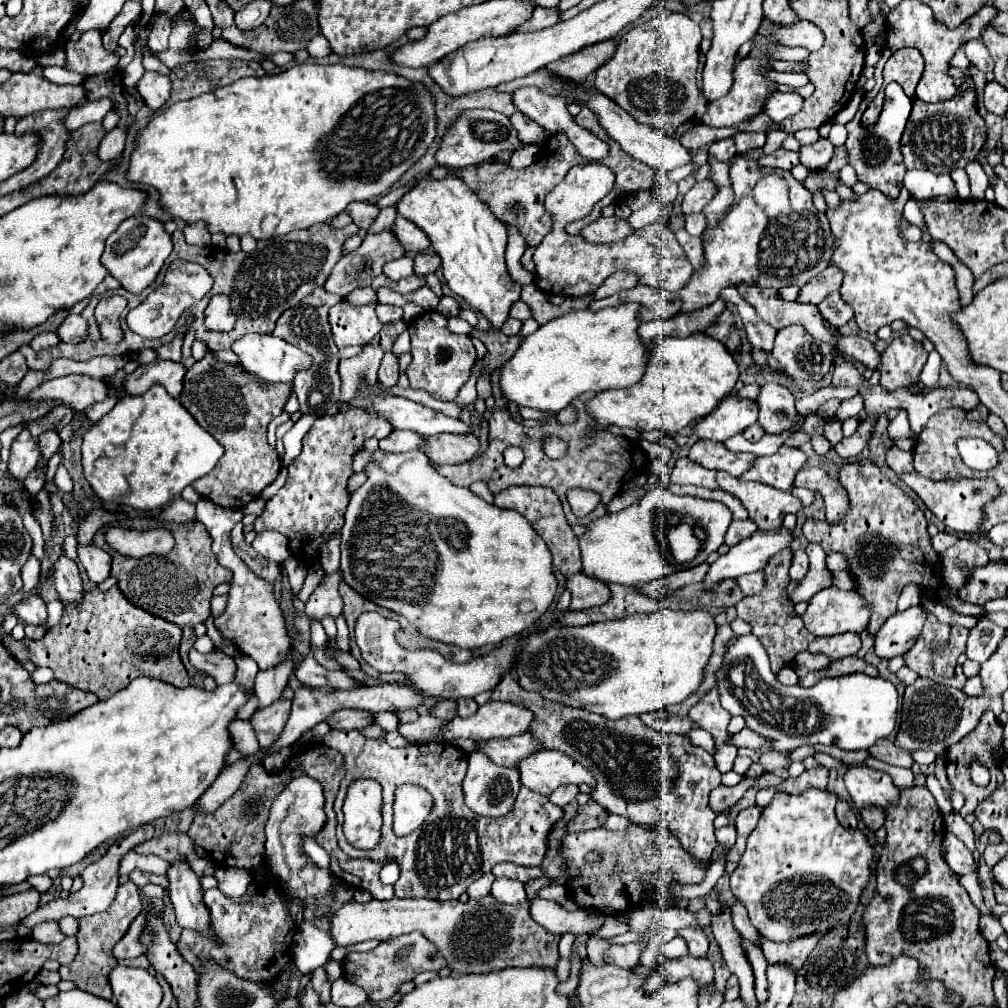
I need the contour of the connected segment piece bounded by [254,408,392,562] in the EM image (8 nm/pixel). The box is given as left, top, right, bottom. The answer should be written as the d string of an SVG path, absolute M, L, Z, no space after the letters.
M348 408L346 412L318 418L302 440L302 452L288 468L286 484L266 502L262 516L254 522L254 530L278 530L288 536L290 550L300 562L314 560L320 546L344 524L344 510L350 498L346 482L352 474L352 456L362 448L366 438L384 438L390 432L392 426L388 426L388 422L372 418L368 410L360 408Z

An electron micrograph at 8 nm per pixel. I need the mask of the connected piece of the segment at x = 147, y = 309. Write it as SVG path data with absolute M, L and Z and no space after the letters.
M174 260L170 262L166 276L162 284L136 308L132 308L126 316L126 323L132 332L144 336L144 338L160 338L172 330L176 320L184 310L194 306L198 300L202 300L212 288L212 276L204 270L204 266L188 260Z

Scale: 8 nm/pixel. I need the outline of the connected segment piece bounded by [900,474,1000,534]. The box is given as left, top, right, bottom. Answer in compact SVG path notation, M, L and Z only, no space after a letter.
M902 474L900 480L904 480L928 506L930 512L936 514L936 518L952 528L954 532L964 532L964 534L980 534L982 532L982 522L984 522L984 506L1000 496L1000 486L992 482L992 478L958 478L958 480L944 480L944 482L930 482L928 478L920 474Z

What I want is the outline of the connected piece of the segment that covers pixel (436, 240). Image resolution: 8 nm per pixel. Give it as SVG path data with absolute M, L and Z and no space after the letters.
M428 174L420 176L418 184L408 194L404 194L402 200L398 202L398 214L414 222L418 228L422 228L426 236L432 240L432 248L442 258L442 272L450 290L462 296L484 318L488 318L490 328L500 330L510 316L512 304L520 300L520 290L522 290L522 286L516 280L512 280L512 276L508 274L504 262L504 250L506 250L504 222L498 222L492 210L488 210L488 206L484 206L478 194L472 192L458 176L446 176L444 180L432 180Z

